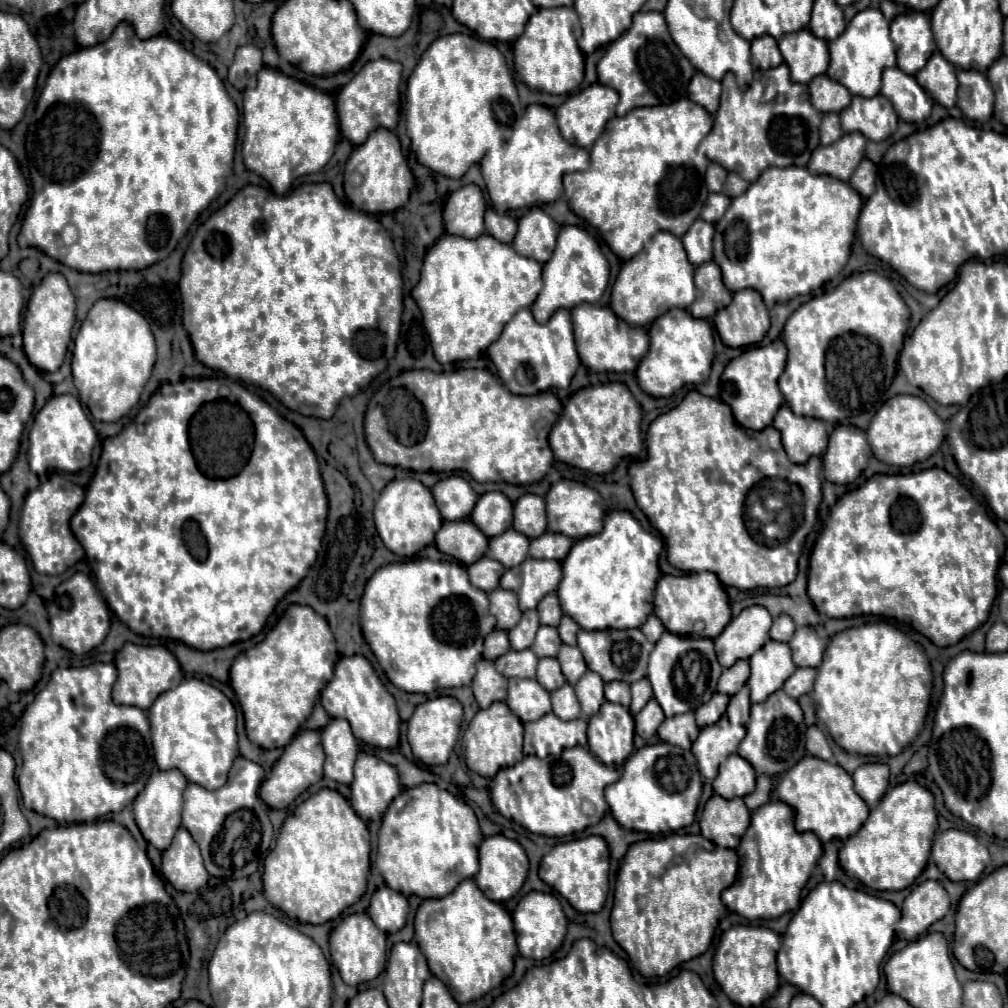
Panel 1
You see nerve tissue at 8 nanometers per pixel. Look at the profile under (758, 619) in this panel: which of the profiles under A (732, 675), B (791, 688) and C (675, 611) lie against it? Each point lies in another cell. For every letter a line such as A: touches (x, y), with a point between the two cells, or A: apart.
A: touches (735, 663)
B: apart
C: touches (724, 628)

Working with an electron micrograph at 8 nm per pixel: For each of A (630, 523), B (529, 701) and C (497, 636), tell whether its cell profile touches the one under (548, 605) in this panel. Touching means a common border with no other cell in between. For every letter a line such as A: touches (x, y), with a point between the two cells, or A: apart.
A: touches (559, 602)
B: apart
C: apart

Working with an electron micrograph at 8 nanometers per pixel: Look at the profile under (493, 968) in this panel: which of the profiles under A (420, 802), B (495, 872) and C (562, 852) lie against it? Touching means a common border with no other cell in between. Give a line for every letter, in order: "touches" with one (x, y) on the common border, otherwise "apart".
A: touches (450, 892)
B: touches (483, 892)
C: apart

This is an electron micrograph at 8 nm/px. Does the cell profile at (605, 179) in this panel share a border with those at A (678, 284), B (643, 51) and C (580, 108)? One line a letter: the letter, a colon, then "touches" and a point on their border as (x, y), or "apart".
A: touches (651, 239)
B: touches (650, 105)
C: touches (602, 132)

